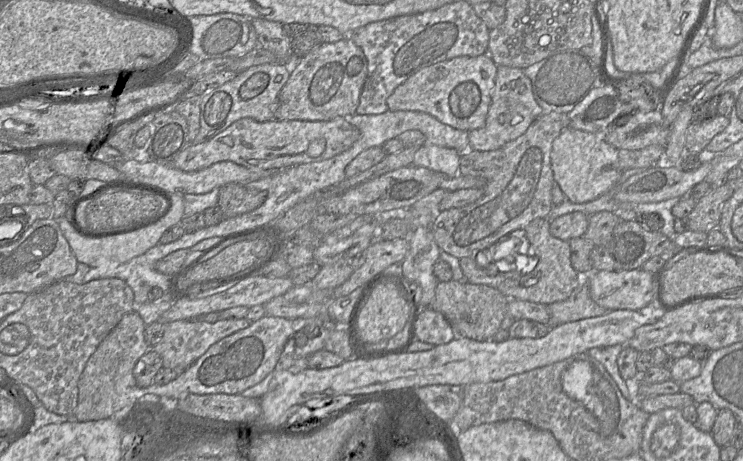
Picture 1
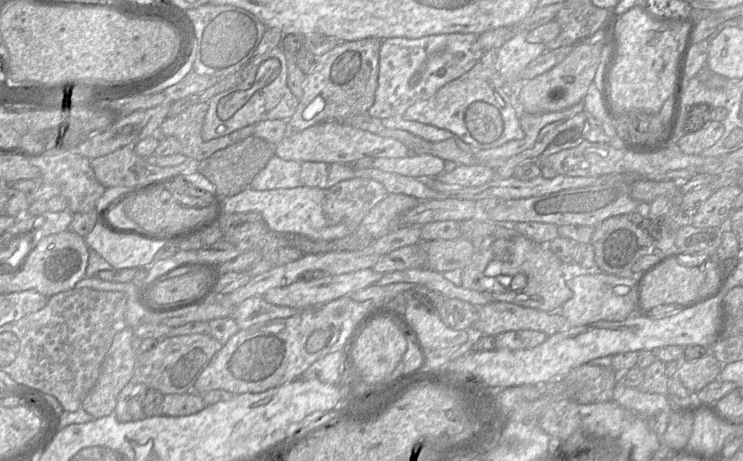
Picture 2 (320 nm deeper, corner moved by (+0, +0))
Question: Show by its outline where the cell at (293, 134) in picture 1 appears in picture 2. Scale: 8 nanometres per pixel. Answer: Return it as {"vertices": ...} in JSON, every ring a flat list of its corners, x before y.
{"vertices":[[265,120,254,125,254,136,264,139,267,142,275,145,275,156,286,161,311,161,325,163,341,163,351,164,363,158,402,158,410,154,410,150,400,141,382,137,371,132,357,129,343,121,328,121,315,124,302,132,299,132,291,137,285,136,287,120]]}

